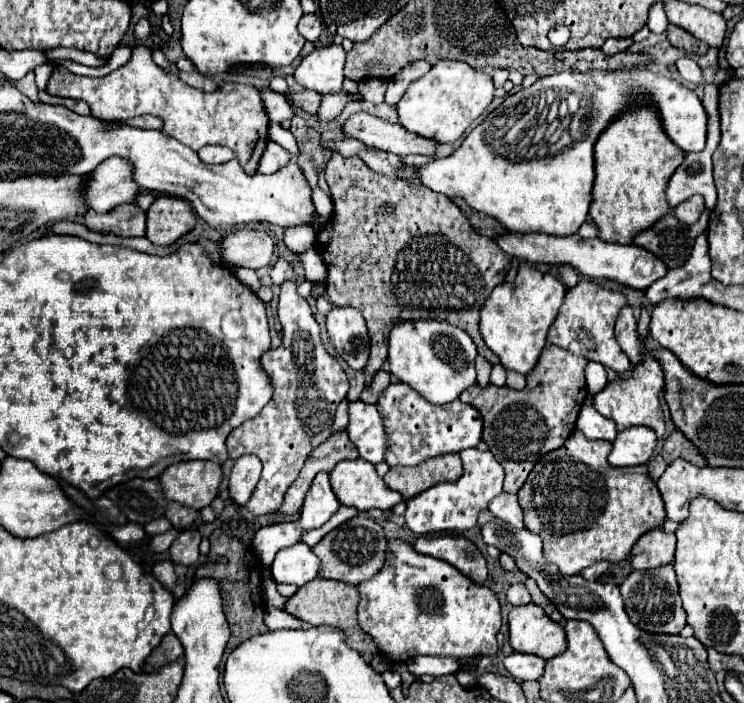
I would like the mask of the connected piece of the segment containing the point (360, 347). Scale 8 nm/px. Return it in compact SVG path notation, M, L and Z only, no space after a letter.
M332 308L326 314L330 344L352 370L362 370L370 354L370 336L362 314L354 308Z

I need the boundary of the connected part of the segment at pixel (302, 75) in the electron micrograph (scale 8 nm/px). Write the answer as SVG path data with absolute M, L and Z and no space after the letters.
M332 44L326 48L316 48L306 58L302 58L300 66L294 72L294 78L308 90L334 94L342 90L344 62L346 52L342 46Z

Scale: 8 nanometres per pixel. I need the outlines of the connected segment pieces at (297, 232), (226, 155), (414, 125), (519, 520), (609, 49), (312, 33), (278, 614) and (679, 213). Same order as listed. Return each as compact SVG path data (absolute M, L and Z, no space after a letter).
M295 226L285 231L283 240L292 252L302 252L314 245L316 232L310 226Z
M213 145L202 147L202 150L198 150L198 156L206 164L222 164L235 158L229 148Z
M440 60L432 66L430 72L414 80L400 102L396 104L396 112L400 124L424 138L434 138L438 142L454 142L458 140L464 130L472 126L472 122L488 108L494 96L492 78L484 72L474 70L466 62L456 60Z
M502 492L498 498L494 498L494 500L490 502L488 510L490 510L496 518L508 522L510 526L514 526L514 528L518 528L518 530L524 528L524 512L522 512L522 508L520 508L520 504L518 504L516 494L506 494L506 492Z
M608 38L600 50L602 50L604 54L616 54L616 52L628 50L630 44L632 44L630 38Z
M304 14L298 22L298 32L310 42L314 42L320 36L324 27L320 16L316 14Z
M268 606L264 614L264 624L268 630L284 630L284 628L300 628L302 622L298 618L292 618L288 612Z
M692 196L686 202L678 204L678 208L674 208L674 216L682 224L694 224L702 212L704 212L704 198L702 196Z

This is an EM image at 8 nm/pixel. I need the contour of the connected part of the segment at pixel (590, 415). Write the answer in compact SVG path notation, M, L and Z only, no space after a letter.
M584 406L578 414L578 420L576 420L576 428L584 432L586 438L590 440L608 440L608 442L614 442L616 438L616 426L610 418L604 418L602 414L598 414L594 410L594 406Z

